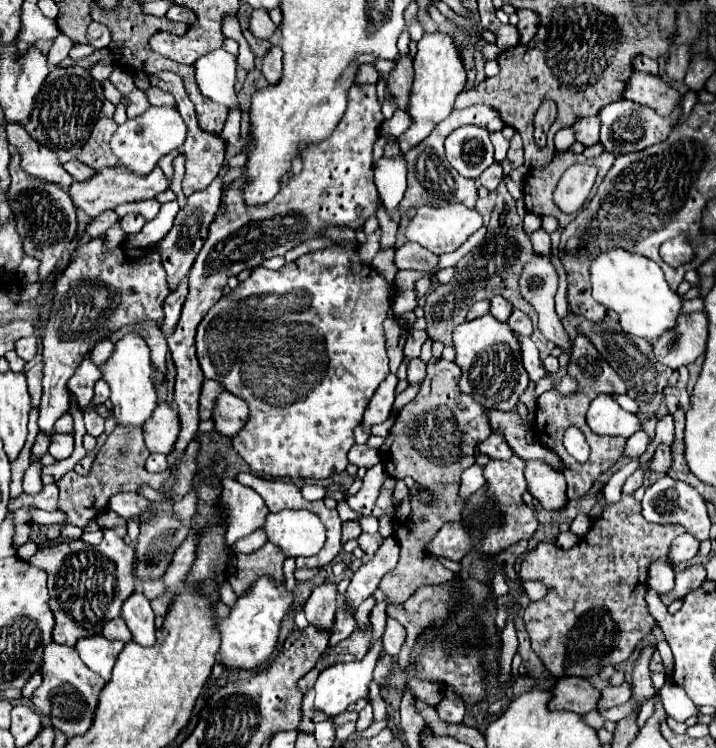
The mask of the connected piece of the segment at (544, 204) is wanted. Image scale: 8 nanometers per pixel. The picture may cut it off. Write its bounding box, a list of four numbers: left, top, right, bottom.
[524,152,578,228]

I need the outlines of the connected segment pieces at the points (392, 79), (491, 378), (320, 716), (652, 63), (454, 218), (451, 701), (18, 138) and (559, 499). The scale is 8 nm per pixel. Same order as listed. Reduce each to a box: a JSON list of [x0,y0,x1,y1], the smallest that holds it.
[[388,56,414,110],[452,314,528,412],[298,688,326,732],[634,56,658,74],[406,204,482,256],[436,690,466,724],[6,126,72,188],[524,462,570,510]]

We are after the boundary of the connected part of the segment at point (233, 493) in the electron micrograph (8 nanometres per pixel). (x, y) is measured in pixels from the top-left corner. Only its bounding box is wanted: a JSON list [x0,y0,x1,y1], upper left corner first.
[222,478,268,546]

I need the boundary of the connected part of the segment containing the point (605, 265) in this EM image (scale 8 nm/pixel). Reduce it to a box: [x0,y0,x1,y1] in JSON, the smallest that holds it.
[590,248,682,340]

